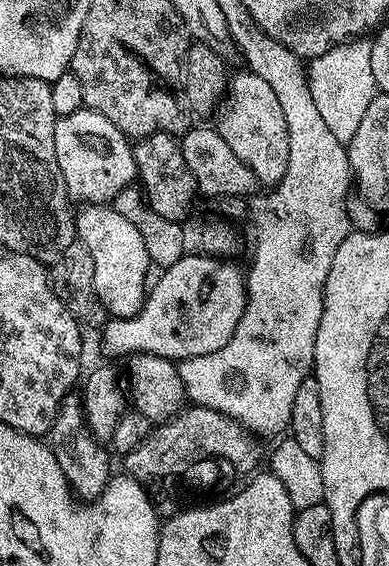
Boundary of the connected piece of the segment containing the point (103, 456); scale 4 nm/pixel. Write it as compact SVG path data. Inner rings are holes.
M68 395L59 404L59 414L51 428L49 444L54 449L57 463L61 463L61 471L71 485L71 492L75 494L76 498L90 503L96 497L100 497L107 482L113 476L113 470L111 470L112 454L91 434L91 429L87 426L87 420L83 414L82 400L78 396Z

